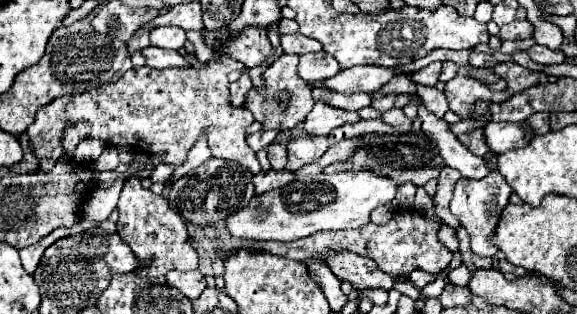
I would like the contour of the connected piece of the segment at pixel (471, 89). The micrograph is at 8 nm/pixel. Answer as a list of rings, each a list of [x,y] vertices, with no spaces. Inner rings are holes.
[[[456,75],[454,79],[450,79],[446,83],[446,89],[444,89],[446,97],[448,97],[448,103],[450,103],[450,109],[460,115],[462,119],[470,117],[472,111],[474,111],[474,105],[478,101],[484,101],[484,103],[504,103],[512,97],[510,91],[492,91],[488,85],[468,77],[468,75]]]

